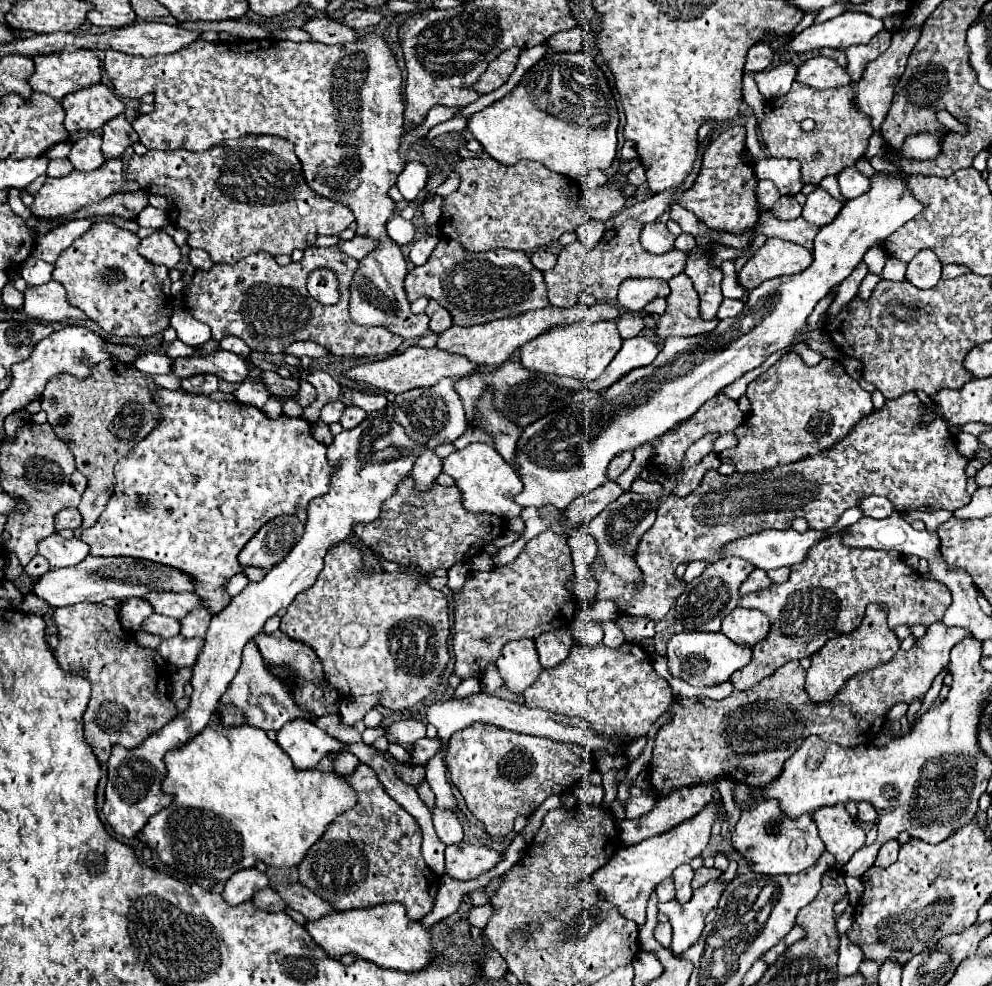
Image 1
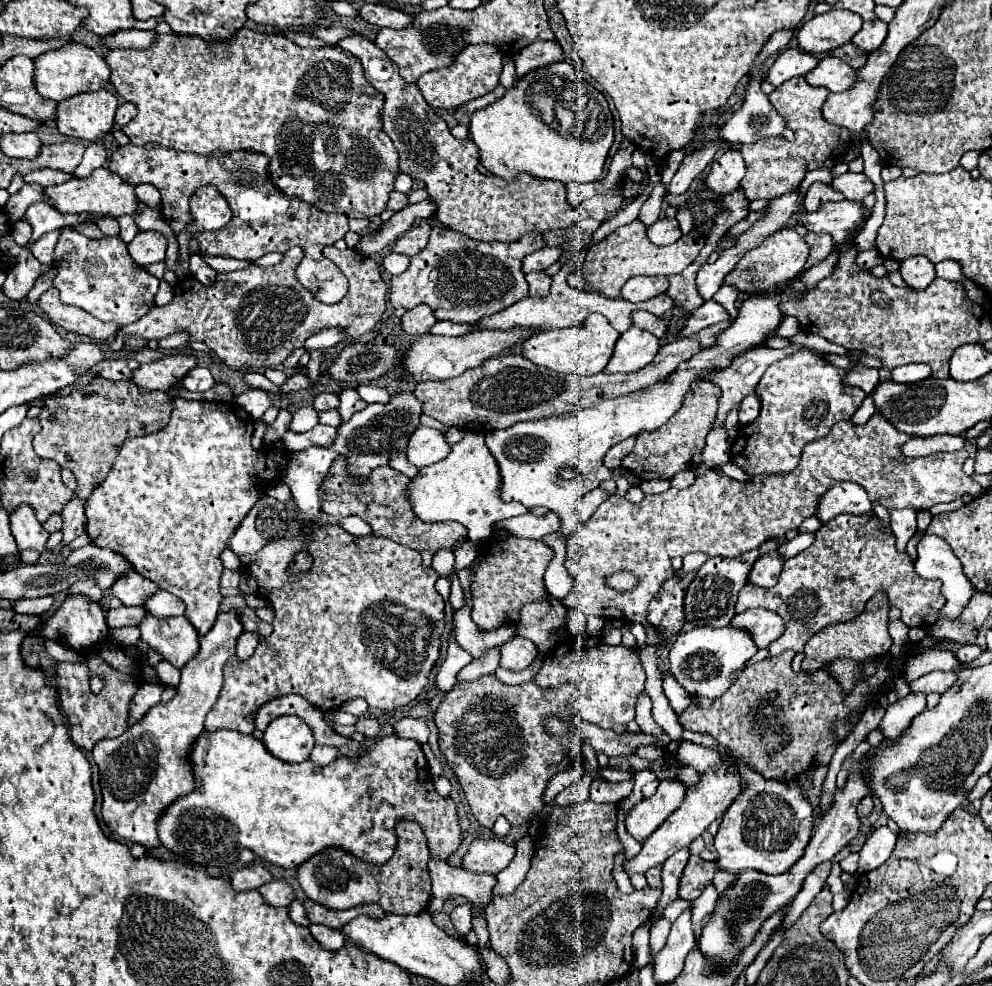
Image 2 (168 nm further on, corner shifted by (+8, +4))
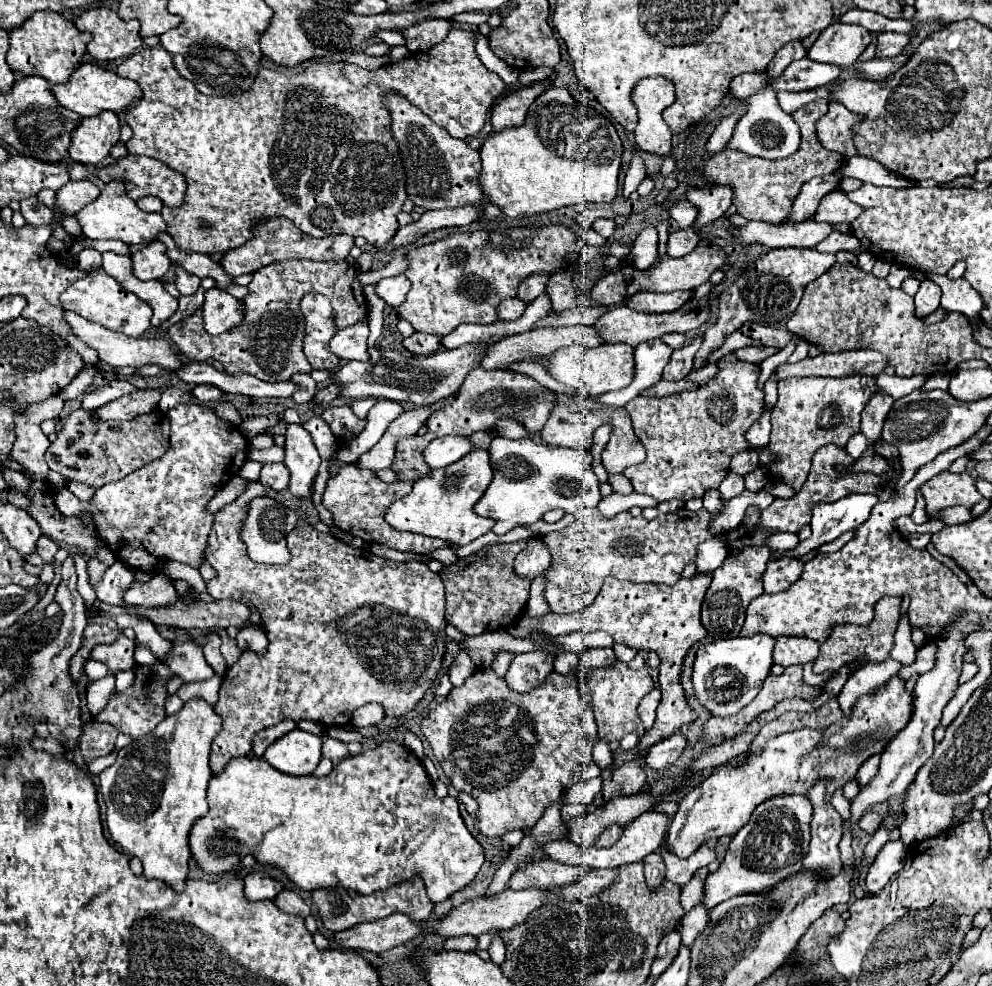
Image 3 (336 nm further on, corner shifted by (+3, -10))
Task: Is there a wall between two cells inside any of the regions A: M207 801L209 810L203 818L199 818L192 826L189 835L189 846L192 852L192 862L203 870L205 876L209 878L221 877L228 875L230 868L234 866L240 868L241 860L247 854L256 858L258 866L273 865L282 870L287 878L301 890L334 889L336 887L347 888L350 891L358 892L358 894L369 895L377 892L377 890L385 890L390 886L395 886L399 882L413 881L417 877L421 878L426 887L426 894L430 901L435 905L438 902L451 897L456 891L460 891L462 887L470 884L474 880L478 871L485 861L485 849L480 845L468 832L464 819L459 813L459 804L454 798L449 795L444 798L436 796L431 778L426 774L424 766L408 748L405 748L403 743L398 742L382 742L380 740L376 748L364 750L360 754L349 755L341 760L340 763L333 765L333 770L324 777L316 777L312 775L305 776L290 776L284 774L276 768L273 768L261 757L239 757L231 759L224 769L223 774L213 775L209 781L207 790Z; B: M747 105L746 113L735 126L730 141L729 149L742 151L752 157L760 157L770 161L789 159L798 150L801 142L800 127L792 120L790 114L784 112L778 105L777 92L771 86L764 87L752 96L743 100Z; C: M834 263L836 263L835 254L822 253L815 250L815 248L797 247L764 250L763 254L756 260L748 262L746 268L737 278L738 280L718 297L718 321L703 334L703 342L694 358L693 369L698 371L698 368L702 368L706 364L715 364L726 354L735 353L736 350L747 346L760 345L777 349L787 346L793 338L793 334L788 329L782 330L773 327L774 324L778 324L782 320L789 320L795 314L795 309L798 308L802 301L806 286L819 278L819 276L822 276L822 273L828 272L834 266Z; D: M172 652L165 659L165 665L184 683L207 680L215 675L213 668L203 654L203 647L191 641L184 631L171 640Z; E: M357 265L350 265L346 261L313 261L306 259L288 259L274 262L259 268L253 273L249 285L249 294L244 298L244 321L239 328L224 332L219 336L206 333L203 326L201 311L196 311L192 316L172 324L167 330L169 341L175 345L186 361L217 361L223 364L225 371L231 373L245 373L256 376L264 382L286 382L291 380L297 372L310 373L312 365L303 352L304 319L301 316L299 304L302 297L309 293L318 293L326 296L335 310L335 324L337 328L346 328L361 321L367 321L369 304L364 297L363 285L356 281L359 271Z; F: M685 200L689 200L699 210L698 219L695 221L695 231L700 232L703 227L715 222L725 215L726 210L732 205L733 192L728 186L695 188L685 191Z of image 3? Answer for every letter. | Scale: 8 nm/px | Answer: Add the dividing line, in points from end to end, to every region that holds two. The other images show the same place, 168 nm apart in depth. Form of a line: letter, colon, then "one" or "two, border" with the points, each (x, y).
A: one
B: one
C: two, border (772, 326), (756, 322), (742, 323), (709, 354), (705, 361), (706, 363)
D: one
E: one
F: one

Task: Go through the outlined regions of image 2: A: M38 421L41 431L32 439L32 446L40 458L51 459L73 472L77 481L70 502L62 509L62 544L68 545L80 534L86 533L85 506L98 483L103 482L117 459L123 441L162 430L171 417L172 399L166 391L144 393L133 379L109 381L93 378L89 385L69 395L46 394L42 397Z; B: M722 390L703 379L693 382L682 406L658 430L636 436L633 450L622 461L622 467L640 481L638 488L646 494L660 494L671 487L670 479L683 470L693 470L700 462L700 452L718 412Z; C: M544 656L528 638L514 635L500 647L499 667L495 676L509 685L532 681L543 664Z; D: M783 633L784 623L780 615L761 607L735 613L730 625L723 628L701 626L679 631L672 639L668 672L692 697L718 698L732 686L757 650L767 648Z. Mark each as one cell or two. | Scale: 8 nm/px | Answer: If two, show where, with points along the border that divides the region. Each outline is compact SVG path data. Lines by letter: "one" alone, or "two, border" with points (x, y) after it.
A: one
B: two, border (668, 480), (653, 478), (640, 481)
C: two, border (538, 653), (523, 669), (512, 671), (505, 667), (499, 667)
D: two, border (730, 625), (744, 629), (758, 648)

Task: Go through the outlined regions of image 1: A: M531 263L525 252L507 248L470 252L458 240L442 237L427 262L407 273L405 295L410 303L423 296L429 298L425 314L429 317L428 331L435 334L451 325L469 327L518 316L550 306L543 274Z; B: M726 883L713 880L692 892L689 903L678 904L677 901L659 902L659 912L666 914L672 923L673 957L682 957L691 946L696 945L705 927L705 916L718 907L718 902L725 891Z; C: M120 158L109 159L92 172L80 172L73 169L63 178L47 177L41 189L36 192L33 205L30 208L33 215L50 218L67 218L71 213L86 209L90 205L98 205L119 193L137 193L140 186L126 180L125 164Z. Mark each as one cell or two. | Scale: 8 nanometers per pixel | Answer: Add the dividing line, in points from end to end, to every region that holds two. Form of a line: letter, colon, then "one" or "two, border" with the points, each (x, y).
A: two, border (429, 299), (437, 301), (448, 312), (453, 324)
B: one
C: one

